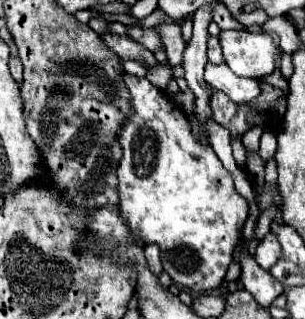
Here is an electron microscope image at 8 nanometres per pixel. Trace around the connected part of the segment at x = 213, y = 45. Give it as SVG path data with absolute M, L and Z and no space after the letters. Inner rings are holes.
M214 36L208 40L208 60L212 64L222 64L224 62L222 60L222 48L218 44L218 38L214 38Z

